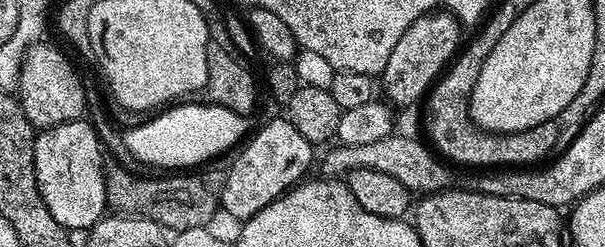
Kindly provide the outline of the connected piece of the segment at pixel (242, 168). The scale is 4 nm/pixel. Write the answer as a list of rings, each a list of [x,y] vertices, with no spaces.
[[[285,119],[271,121],[264,129],[257,130],[255,138],[236,155],[231,170],[226,170],[222,212],[227,212],[229,216],[236,217],[236,222],[242,223],[257,215],[257,211],[269,207],[269,203],[308,176],[307,168],[313,165],[311,152],[311,142]]]

